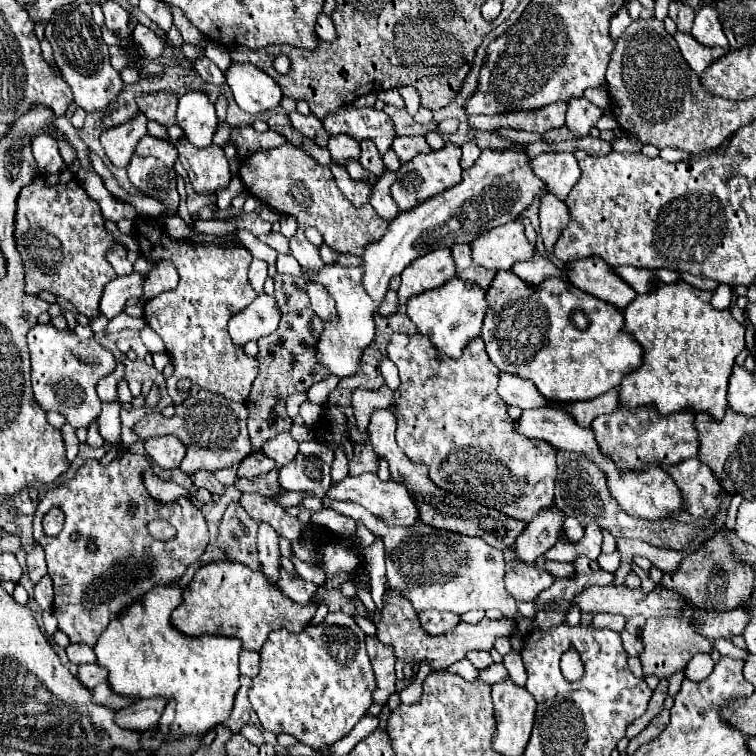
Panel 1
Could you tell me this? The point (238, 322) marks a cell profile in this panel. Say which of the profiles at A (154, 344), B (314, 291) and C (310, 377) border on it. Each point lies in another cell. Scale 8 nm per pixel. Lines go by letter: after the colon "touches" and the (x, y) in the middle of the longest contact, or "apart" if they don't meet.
A: apart
B: apart
C: touches (279, 320)

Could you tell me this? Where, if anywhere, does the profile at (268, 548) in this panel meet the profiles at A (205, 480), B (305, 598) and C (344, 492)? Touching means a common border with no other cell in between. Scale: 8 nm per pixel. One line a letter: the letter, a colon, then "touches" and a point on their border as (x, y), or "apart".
A: apart
B: touches (279, 577)
C: apart

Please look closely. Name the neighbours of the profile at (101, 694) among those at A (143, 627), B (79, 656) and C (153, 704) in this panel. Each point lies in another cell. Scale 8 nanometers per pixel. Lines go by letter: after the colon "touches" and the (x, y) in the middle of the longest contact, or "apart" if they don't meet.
A: touches (118, 693)
B: apart
C: touches (126, 706)

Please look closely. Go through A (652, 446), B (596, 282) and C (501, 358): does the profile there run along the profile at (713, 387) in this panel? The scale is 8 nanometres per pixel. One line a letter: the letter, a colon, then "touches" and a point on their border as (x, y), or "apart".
A: touches (657, 410)
B: touches (630, 303)
C: touches (637, 343)

